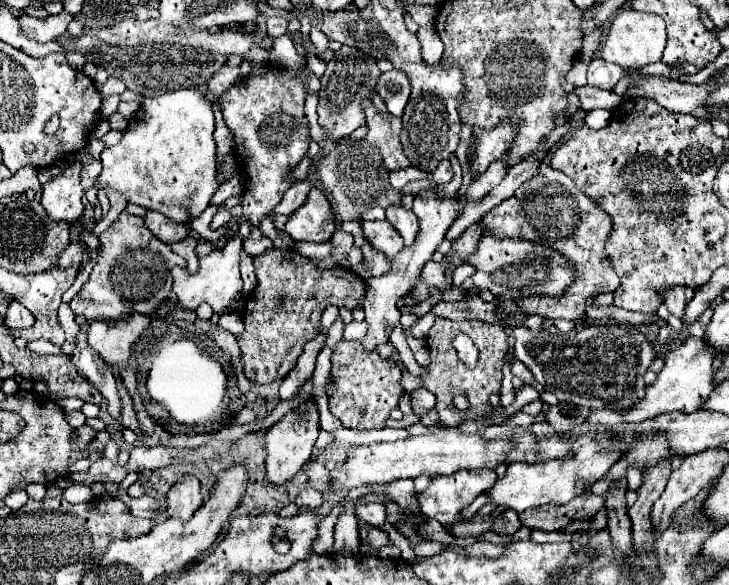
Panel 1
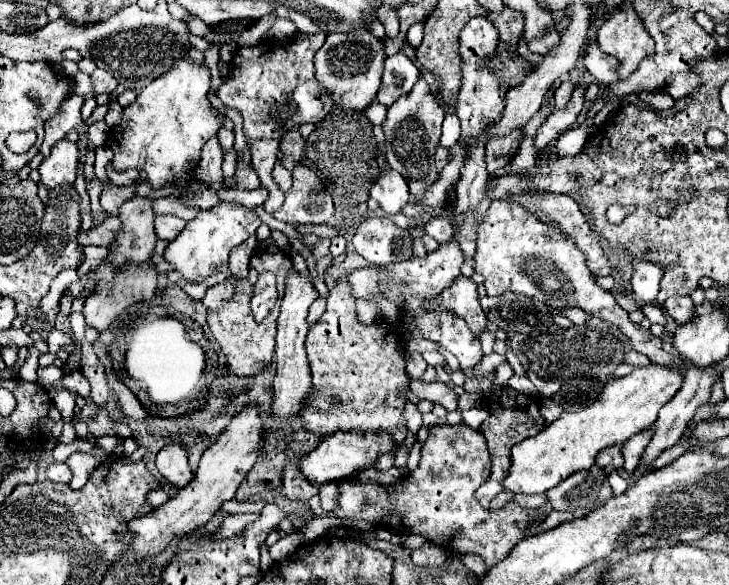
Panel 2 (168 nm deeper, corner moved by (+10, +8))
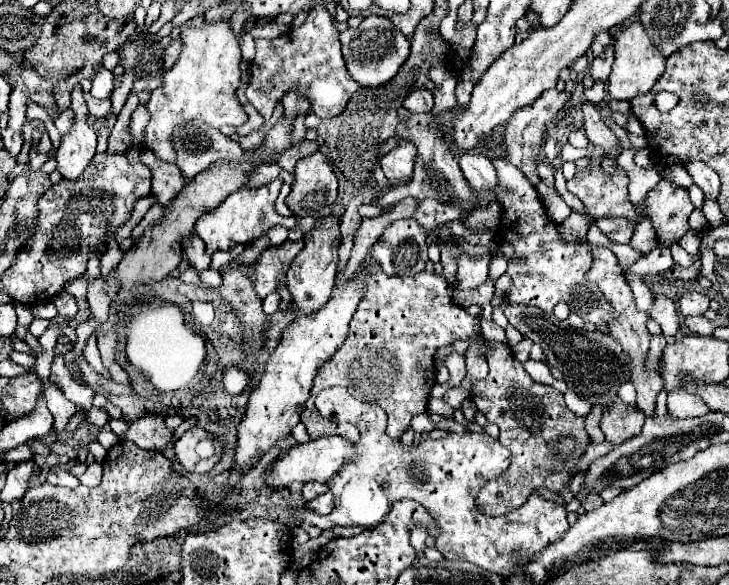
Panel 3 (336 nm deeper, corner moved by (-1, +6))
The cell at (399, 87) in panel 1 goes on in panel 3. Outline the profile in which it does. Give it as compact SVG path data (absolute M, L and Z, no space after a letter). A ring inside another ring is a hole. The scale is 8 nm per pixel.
M412 90L412 94L408 94L408 98L404 98L402 104L410 112L426 112L426 110L432 110L432 106L434 106L432 92L430 90Z

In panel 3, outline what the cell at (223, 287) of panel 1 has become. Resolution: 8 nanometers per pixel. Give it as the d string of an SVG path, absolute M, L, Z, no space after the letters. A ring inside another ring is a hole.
M274 180L262 188L236 190L218 206L218 210L204 214L196 222L196 232L206 242L206 254L212 256L214 252L230 252L238 244L250 244L252 240L264 236L270 228L278 224L284 226L286 218L274 210L274 202L278 198L280 186L282 186L282 180Z

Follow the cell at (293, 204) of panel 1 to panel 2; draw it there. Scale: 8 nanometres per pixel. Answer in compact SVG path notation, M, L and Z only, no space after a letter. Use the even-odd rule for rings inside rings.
M293 126L293 130L289 130L283 140L281 140L281 150L283 150L283 160L281 164L287 168L287 170L293 170L299 162L301 162L301 154L303 154L303 146L305 146L305 140L301 138L297 126Z

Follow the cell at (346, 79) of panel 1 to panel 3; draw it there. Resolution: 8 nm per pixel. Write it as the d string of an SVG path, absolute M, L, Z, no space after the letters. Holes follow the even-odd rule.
M384 16L364 18L358 28L344 30L340 34L340 40L348 74L364 88L382 86L384 82L390 82L410 54L408 38L402 32L398 32L396 26Z

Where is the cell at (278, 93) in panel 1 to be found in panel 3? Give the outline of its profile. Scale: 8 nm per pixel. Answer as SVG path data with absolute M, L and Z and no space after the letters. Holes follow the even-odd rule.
M322 6L312 8L300 28L290 28L274 40L256 40L256 58L250 62L250 84L246 88L246 98L264 120L270 120L274 106L290 90L308 98L312 112L322 120L334 118L346 108L350 96L358 88L360 84L350 78L344 66L340 32L332 22L330 12Z

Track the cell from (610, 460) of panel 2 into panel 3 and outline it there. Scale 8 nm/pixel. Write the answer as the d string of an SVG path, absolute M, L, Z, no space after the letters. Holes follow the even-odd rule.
M620 398L614 400L602 414L602 432L606 434L606 442L618 446L636 434L640 434L646 416L640 410L626 406Z

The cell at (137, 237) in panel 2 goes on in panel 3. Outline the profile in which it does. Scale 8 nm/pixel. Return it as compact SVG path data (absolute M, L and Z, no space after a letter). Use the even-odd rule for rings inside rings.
M142 152L142 164L152 170L152 196L158 204L166 206L184 188L184 178L176 164L158 160L152 152Z

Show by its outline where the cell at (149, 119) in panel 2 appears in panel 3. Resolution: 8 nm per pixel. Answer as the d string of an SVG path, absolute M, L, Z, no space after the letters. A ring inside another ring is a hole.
M230 22L204 24L202 28L184 28L180 32L184 48L178 62L164 72L164 84L150 94L146 104L150 112L150 122L146 124L144 136L140 140L144 150L154 152L156 158L174 164L176 150L172 146L172 132L178 124L188 120L202 120L212 128L222 126L242 126L248 116L236 98L240 84L240 46L232 34Z

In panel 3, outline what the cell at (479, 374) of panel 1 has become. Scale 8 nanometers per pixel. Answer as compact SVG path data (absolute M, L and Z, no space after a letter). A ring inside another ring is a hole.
M460 248L460 260L458 260L458 272L456 272L456 280L458 280L458 290L476 290L478 286L482 286L488 280L488 264L490 258L470 258L462 248Z

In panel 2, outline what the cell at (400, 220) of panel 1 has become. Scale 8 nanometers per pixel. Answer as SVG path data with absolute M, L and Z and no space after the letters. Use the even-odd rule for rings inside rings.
M391 168L379 172L369 194L387 214L399 214L401 208L409 202L409 188L405 178Z

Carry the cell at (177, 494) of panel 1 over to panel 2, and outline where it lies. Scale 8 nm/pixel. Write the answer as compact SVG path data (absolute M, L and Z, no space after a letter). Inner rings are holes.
M171 442L157 452L157 468L173 486L187 486L193 480L193 472L187 460L187 450L183 444Z

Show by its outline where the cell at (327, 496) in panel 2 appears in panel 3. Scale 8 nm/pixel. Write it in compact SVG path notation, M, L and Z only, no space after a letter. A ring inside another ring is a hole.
M326 492L320 498L314 498L312 502L308 502L306 506L312 508L314 512L318 512L318 514L330 514L330 510L334 508L334 498L332 498L330 492Z

